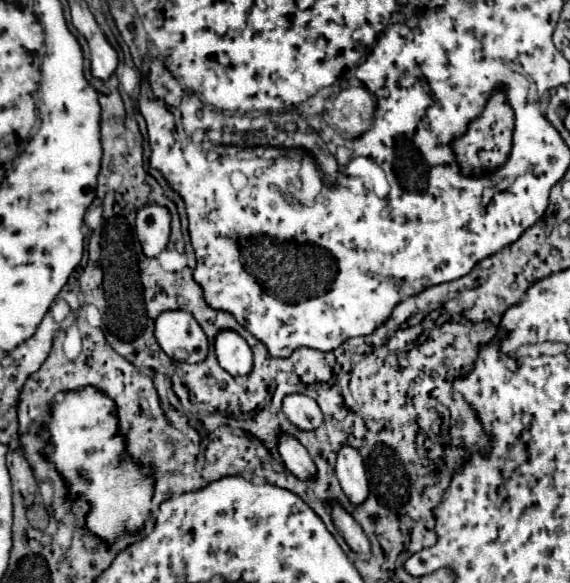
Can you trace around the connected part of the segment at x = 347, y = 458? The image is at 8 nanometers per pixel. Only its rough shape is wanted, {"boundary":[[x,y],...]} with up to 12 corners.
{"boundary":[[340,449],[336,475],[354,507],[368,497],[362,457]]}

